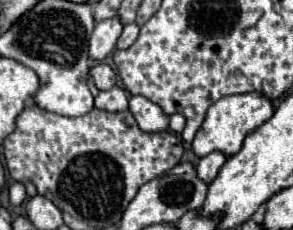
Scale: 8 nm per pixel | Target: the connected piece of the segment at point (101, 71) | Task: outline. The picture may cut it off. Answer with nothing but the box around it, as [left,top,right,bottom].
[90,64,116,90]

